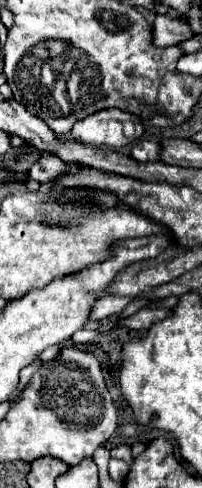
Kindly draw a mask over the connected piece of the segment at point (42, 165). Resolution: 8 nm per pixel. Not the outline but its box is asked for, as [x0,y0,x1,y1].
[28,156,67,182]

